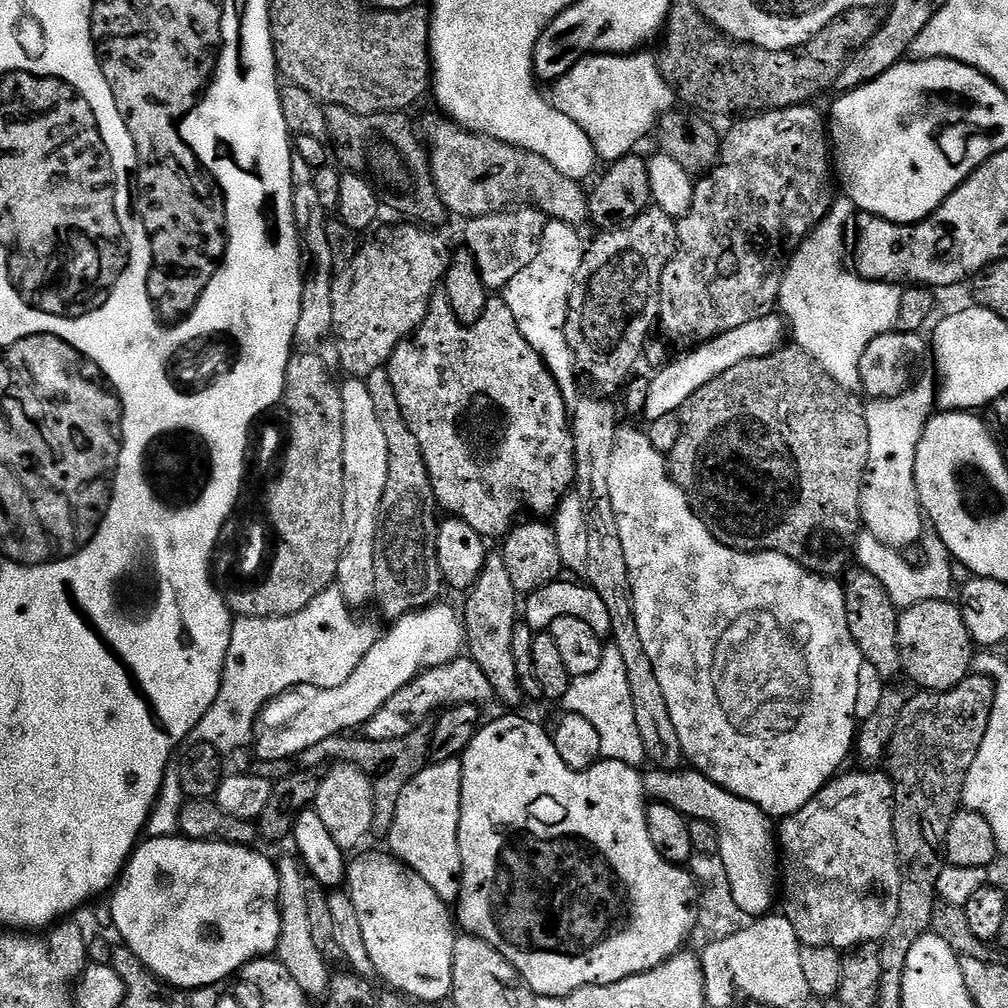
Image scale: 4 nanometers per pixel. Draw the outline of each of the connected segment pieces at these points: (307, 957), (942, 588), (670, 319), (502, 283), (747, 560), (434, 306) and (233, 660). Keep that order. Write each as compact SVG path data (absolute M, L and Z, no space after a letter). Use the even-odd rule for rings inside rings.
M295 859L279 861L280 869L280 917L282 930L280 931L280 947L278 959L290 970L290 978L302 986L302 990L310 998L323 998L328 994L330 983L329 961L314 946L314 938L310 934L310 918L306 911L306 879L301 865ZM293 860L293 861L292 861ZM317 996L317 997L316 997Z
M927 516L923 520L923 534L920 536L920 545L925 556L924 562L920 566L912 567L902 560L899 551L886 547L867 530L861 531L856 537L854 558L857 565L867 570L868 573L874 574L882 583L886 592L890 594L892 603L902 610L911 605L917 605L918 602L941 599L950 594L948 592L954 584L952 580L952 568L954 569L954 566L951 552L938 534L933 520Z
M799 104L748 114L737 119L728 133L723 133L716 169L695 181L692 208L676 220L678 258L662 274L658 328L670 339L713 340L723 332L754 322L754 318L773 315L792 253L798 251L808 233L831 212L834 203L830 128L825 113L823 116L812 107L816 106Z
M521 206L515 210L492 212L489 216L473 216L464 228L466 250L474 254L474 262L478 262L478 274L482 274L482 282L490 290L503 290L510 278L517 276L525 266L534 262L534 254L538 254L546 217L531 206Z
M621 427L616 433L616 445L614 446L614 454L610 458L610 502L614 506L614 514L616 515L616 525L618 526L618 538L622 538L622 554L626 558L626 570L630 574L630 590L632 591L632 605L634 606L634 614L638 622L638 638L642 638L642 646L646 649L646 655L650 658L650 663L654 666L654 674L658 677L658 686L662 686L662 694L666 698L666 707L670 709L670 719L674 722L674 730L678 730L678 742L682 742L682 750L684 751L685 761L695 771L701 772L707 780L712 780L718 786L722 786L730 794L734 794L738 798L742 798L746 802L750 802L754 806L761 808L770 818L783 818L785 816L793 816L796 812L802 810L802 806L806 806L821 792L829 780L833 779L845 767L843 766L854 752L856 742L856 734L858 731L858 721L856 718L856 707L858 706L858 674L862 671L864 663L864 655L858 650L858 646L854 642L854 638L850 634L850 626L846 618L846 598L844 597L844 586L839 579L822 578L817 572L806 570L798 562L794 562L790 558L786 558L786 554L778 554L777 552L739 552L737 548L731 548L721 542L718 537L712 533L711 528L704 523L696 514L696 509L689 502L688 496L682 491L674 481L672 475L668 473L668 462L665 453L659 452L650 442L647 431L636 428Z
M443 294L433 296L428 301L426 318L417 326L416 331L408 339L403 340L394 350L394 354L388 360L386 367L388 377L394 388L394 394L398 400L398 406L406 417L410 430L416 435L418 446L424 455L424 461L432 479L432 492L436 496L437 505L443 511L444 508L448 511L445 513L467 522L479 536L485 538L497 536L497 538L500 538L513 527L514 519L512 520L512 516L518 515L520 507L524 504L522 497L508 497L504 492L536 492L537 513L535 512L535 515L544 518L547 517L544 516L547 512L549 514L556 512L560 501L569 495L570 489L576 482L576 455L574 454L574 438L570 427L570 410L566 404L564 406L565 393L561 392L560 387L556 385L556 379L550 374L544 360L530 346L530 342L526 342L526 338L522 338L522 330L518 330L518 322L514 322L514 314L510 314L510 306L506 306L503 299L489 299L482 318L478 318L476 324L466 325L458 322L454 310L450 310L450 302Z
M333 586L318 594L314 602L310 602L293 616L241 616L233 619L218 698L214 698L214 706L210 706L202 722L198 722L191 739L214 746L221 754L236 752L253 743L254 733L258 728L256 719L275 696L280 696L291 688L300 688L303 684L309 684L309 689L312 690L342 686L342 682L346 682L346 678L350 678L350 674L358 670L358 662L366 658L370 646L374 646L378 639L375 626L368 620L359 620L352 612L355 611L345 602L339 587Z

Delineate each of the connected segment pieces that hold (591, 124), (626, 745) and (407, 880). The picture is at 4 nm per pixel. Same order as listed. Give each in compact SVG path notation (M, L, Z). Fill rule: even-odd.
M640 50L635 54L589 54L579 60L572 69L551 85L550 103L558 110L558 114L566 114L570 122L578 122L582 130L592 140L597 157L601 161L611 162L629 155L632 148L644 135L655 129L659 119L665 112L673 111L677 103L676 94L672 91L662 74L657 57Z
M615 646L605 647L602 662L598 662L598 670L594 670L594 674L573 679L564 695L562 707L565 713L573 712L586 718L586 722L590 722L594 730L598 730L603 759L626 762L632 768L640 768L645 763L642 734L638 734L638 722L634 722L634 701L630 699L626 665L622 663L622 654L618 654Z
M387 851L363 852L347 865L346 891L358 913L358 926L362 926L376 976L384 979L389 989L413 1001L447 1001L452 995L454 942L458 935L453 913L448 913L449 905L430 890L421 876Z

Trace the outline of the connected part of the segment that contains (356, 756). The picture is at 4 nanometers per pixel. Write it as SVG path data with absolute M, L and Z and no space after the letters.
M428 726L416 728L406 738L398 738L390 742L374 742L363 738L348 740L352 738L347 735L331 736L322 738L322 742L310 746L310 750L302 750L298 764L304 770L317 770L316 768L320 767L323 769L333 762L355 764L357 768L361 768L374 781L376 793L376 819L372 822L371 835L384 838L387 837L390 826L394 822L394 810L398 806L398 798L402 790L430 763L428 751L431 737L432 729Z

